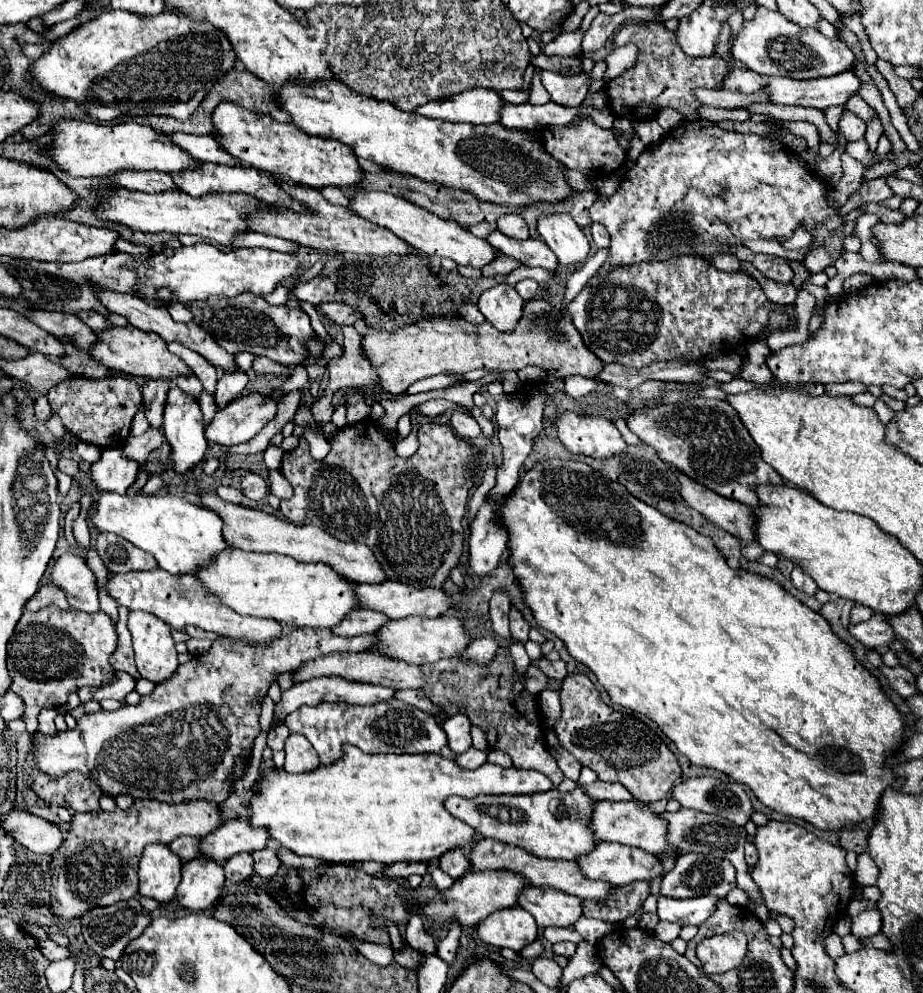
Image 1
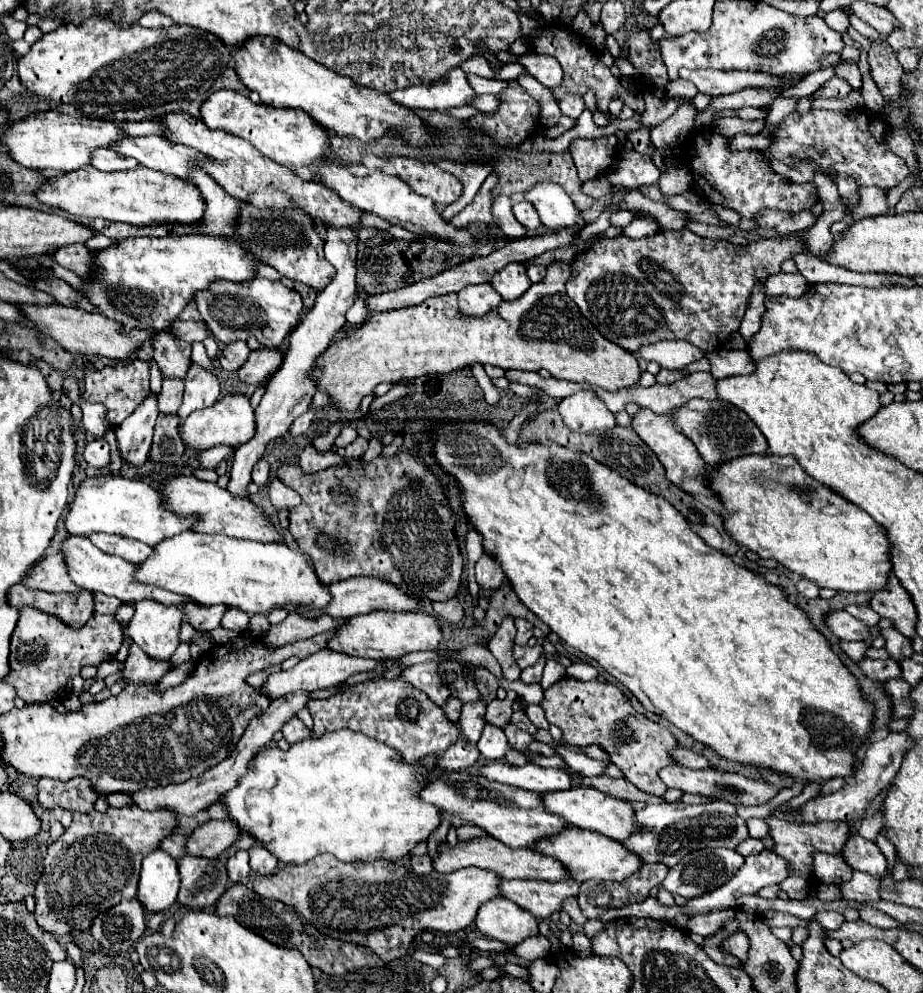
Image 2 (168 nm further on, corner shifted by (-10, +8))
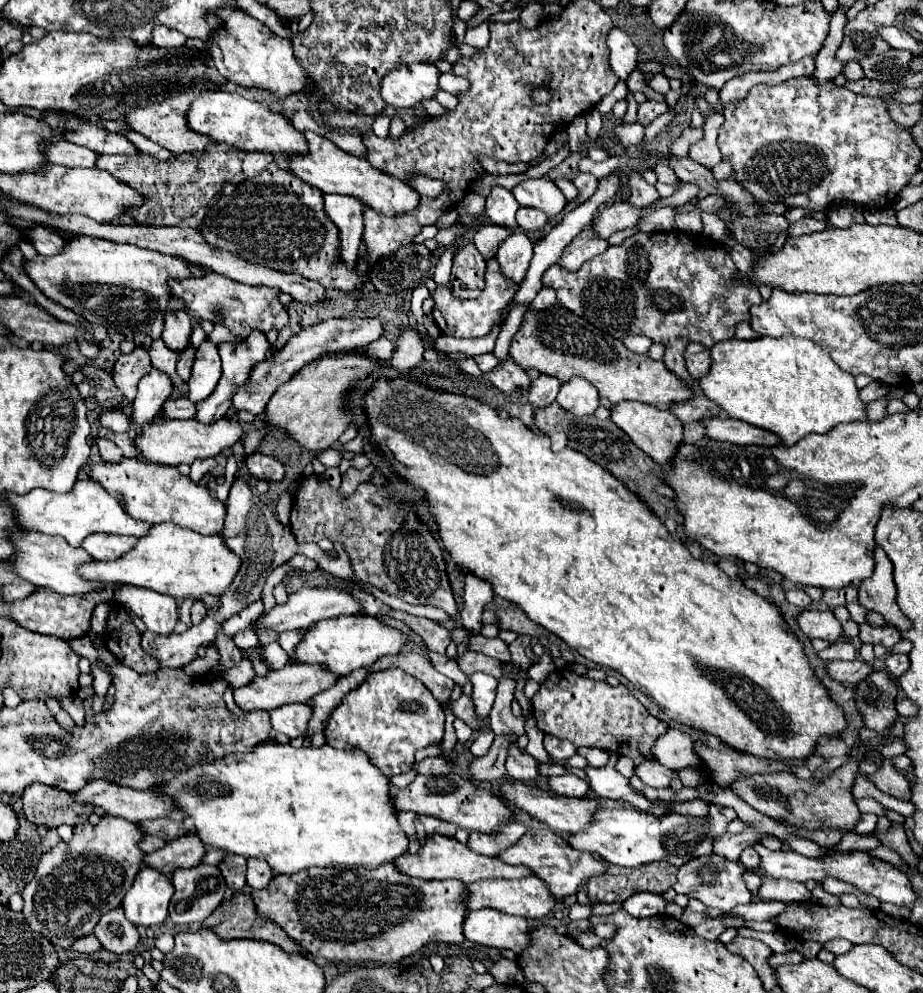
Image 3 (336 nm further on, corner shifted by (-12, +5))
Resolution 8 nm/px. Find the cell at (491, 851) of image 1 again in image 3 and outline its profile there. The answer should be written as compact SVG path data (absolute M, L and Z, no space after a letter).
M434 834L428 836L426 844L420 846L420 850L416 854L402 854L400 858L394 860L394 866L406 874L406 876L414 876L414 878L424 878L424 880L448 880L448 878L456 878L462 880L464 884L472 884L478 880L492 880L492 878L524 878L524 876L532 876L532 870L528 870L526 866L512 866L506 862L500 862L498 856L482 856L476 854L472 850L468 850L466 844L454 840L454 838L446 838L442 834Z

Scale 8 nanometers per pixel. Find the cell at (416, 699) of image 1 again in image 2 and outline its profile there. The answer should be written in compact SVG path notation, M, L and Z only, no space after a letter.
M448 697L448 703L444 705L444 713L446 713L446 717L448 717L450 721L454 721L454 723L458 721L460 709L462 709L462 701L456 699L456 697Z

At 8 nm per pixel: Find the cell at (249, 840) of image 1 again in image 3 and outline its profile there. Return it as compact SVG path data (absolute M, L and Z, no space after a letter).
M186 834L168 842L164 848L148 854L148 858L144 858L144 864L170 876L178 868L192 868L200 864L206 852L208 846L204 846L204 842L196 838L196 834Z

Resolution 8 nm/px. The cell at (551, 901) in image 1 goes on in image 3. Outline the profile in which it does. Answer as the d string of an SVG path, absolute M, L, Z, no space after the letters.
M536 876L520 878L520 880L480 880L466 886L470 890L470 896L466 900L468 910L480 910L480 908L496 908L504 914L524 916L524 918L544 918L548 912L554 910L556 898L548 892L548 884Z

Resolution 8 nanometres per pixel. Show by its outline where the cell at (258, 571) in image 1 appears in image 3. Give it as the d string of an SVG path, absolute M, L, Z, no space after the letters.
M156 524L152 526L152 530L148 532L148 536L140 538L136 548L128 554L124 554L122 558L114 560L114 562L92 562L88 566L80 568L80 574L88 580L98 580L98 582L122 582L122 584L132 584L132 586L140 586L140 588L148 588L160 594L168 594L176 600L184 600L184 598L202 598L204 594L212 594L216 598L220 598L224 594L224 590L234 582L236 574L240 572L240 556L234 554L232 550L228 550L228 546L224 544L224 540L220 536L202 536L196 534L194 530L188 528L180 528L176 524Z

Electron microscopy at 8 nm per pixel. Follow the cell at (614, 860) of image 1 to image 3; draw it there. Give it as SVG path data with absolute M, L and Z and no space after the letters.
M548 828L526 832L504 854L498 854L498 858L502 858L508 864L528 866L534 872L534 876L538 876L540 880L544 880L548 884L550 892L558 900L564 898L564 896L576 894L578 888L588 882L588 878L596 878L596 874L604 874L604 866L608 866L608 862L604 862L604 858L596 858L596 854L586 854L586 852L580 852L580 850L572 850L572 846L568 846L566 838L550 832Z

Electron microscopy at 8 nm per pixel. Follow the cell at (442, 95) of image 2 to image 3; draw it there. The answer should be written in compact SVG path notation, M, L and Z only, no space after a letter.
M406 64L390 72L382 80L382 98L388 106L394 106L394 108L416 108L424 100L436 98L436 94L440 92L440 84L438 84L440 74L442 72L434 64Z

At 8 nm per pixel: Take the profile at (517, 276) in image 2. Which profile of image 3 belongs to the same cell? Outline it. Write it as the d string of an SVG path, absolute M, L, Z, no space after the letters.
M512 232L498 248L496 260L500 272L510 280L520 284L526 276L528 262L532 260L532 242L524 232Z

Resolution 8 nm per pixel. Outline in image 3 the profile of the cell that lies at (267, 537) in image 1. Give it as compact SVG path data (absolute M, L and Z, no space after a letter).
M122 458L118 464L108 464L108 462L92 464L90 476L96 482L100 482L110 494L122 496L126 512L136 520L144 520L152 524L172 522L176 526L190 528L204 536L220 534L224 530L226 504L220 498L212 496L206 486L192 482L188 476L182 476L174 466L152 464L136 458L132 460Z

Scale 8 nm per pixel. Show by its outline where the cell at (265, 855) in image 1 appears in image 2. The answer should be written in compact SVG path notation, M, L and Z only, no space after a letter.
M250 847L250 869L258 875L272 875L278 867L274 855L270 855L264 847Z

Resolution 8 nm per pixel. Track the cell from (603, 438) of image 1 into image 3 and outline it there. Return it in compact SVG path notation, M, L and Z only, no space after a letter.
M572 378L560 386L556 402L574 416L590 416L600 406L600 392L584 378Z

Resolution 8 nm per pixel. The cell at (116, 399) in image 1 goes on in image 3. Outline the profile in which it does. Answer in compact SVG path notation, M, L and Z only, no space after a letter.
M136 334L134 340L136 340L136 350L132 354L122 354L112 368L114 384L124 394L120 410L128 408L134 402L136 386L138 386L140 378L144 378L144 374L148 374L148 370L152 370L150 356L148 356L152 338L148 338L144 334Z

